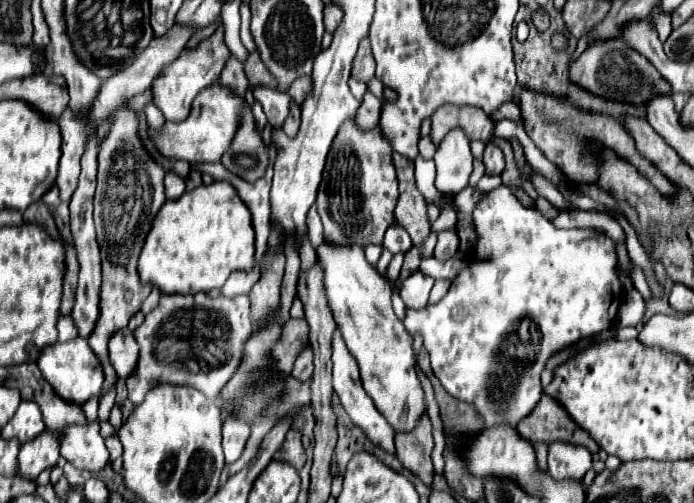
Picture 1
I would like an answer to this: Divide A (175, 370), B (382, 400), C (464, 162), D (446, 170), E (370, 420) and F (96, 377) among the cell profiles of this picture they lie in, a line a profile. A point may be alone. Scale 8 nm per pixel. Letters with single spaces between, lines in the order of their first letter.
A
B
C D
E
F

